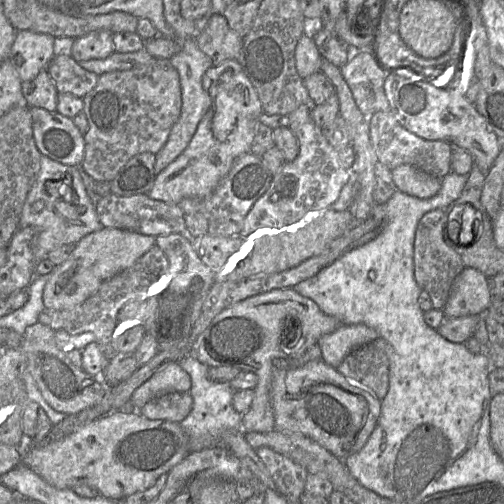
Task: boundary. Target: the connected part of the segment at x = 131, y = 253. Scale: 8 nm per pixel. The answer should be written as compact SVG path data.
M103 228L86 235L75 245L73 257L49 275L43 294L46 309L73 310L94 296L104 283L133 267L154 246L156 237L126 230Z

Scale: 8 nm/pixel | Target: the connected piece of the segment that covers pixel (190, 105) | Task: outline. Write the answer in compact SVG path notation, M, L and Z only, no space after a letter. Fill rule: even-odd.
M177 39L180 42L180 51L174 55L170 62L178 71L182 91L181 114L173 126L168 141L162 150L156 154L156 176L174 162L189 146L194 137L200 121L211 107L211 99L203 87L203 77L207 70L213 67L212 59L203 53L197 45L196 39Z

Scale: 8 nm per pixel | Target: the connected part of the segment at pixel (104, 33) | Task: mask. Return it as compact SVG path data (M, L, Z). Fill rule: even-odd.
M107 30L93 31L76 38L71 56L77 62L90 59L105 59L114 53L113 34Z

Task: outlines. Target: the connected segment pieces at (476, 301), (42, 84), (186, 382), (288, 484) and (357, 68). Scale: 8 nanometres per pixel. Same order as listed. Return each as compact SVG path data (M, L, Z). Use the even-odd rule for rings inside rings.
M464 267L452 284L442 311L445 317L479 316L492 302L489 278L472 267Z
M46 70L41 71L32 81L23 82L22 92L29 108L38 107L57 112L59 93Z
M167 361L135 389L131 403L136 410L139 410L147 402L163 393L187 392L190 387L191 378L178 361Z
M259 447L256 453L266 466L276 490L287 499L299 499L305 492L307 470L269 447Z
M355 52L353 53L351 59L348 61L348 63L342 67L341 69L342 75L344 77L344 80L348 84L354 100L361 111L361 113L364 115L366 119L371 118L372 115L374 115L377 112L389 112L391 111L391 107L389 104L389 101L386 97L385 90L384 90L384 83L387 77L386 71L376 62L376 60L370 55L369 52Z

